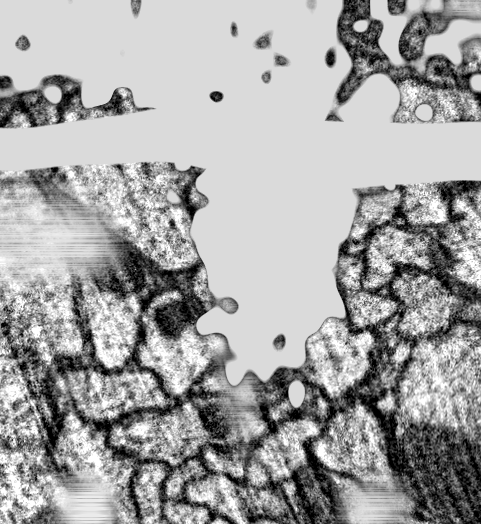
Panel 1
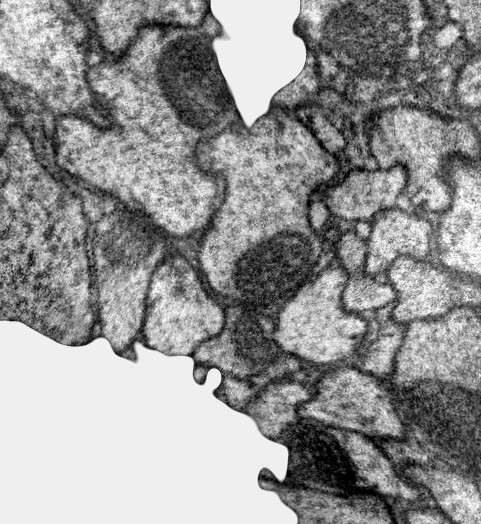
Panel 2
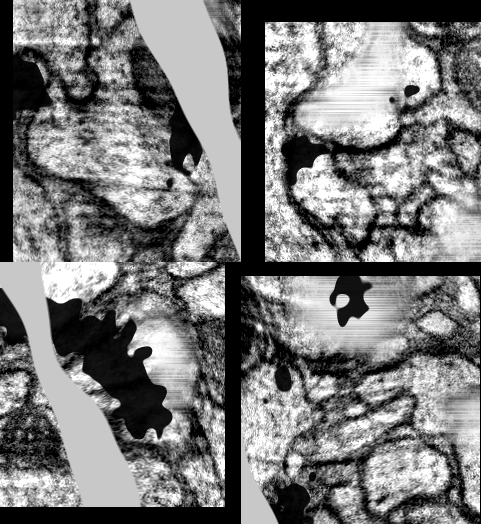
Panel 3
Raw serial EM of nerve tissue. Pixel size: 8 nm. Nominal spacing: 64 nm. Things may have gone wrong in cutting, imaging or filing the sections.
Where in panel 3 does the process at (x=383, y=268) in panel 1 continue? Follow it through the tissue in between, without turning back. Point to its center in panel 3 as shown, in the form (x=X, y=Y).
(x=409, y=472)

